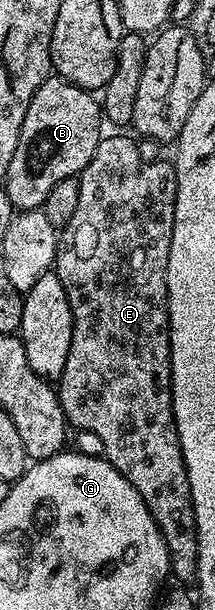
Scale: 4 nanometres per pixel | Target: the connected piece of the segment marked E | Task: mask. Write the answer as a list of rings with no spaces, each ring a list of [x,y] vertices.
[[[124,132],[112,133],[116,134],[110,135],[109,138],[108,135],[101,137],[90,164],[86,164],[86,168],[78,176],[80,182],[78,206],[58,234],[54,273],[58,276],[58,280],[62,280],[62,288],[66,288],[66,296],[70,300],[70,312],[72,313],[70,352],[66,356],[66,368],[62,368],[62,376],[58,380],[58,393],[62,412],[69,427],[76,429],[77,426],[78,429],[93,434],[100,441],[101,448],[104,449],[101,450],[103,457],[107,458],[108,463],[118,472],[122,472],[122,476],[126,476],[126,480],[130,480],[130,484],[134,484],[134,488],[138,488],[138,496],[142,496],[142,500],[146,500],[146,508],[150,508],[160,535],[168,545],[168,564],[171,573],[177,574],[180,578],[192,580],[196,576],[198,536],[194,520],[194,504],[190,496],[190,480],[178,440],[176,417],[172,411],[172,345],[168,335],[168,285],[166,284],[170,240],[174,232],[174,208],[178,201],[178,170],[173,163],[171,166],[167,160],[144,162],[142,156],[138,156],[135,137],[127,138]]]

